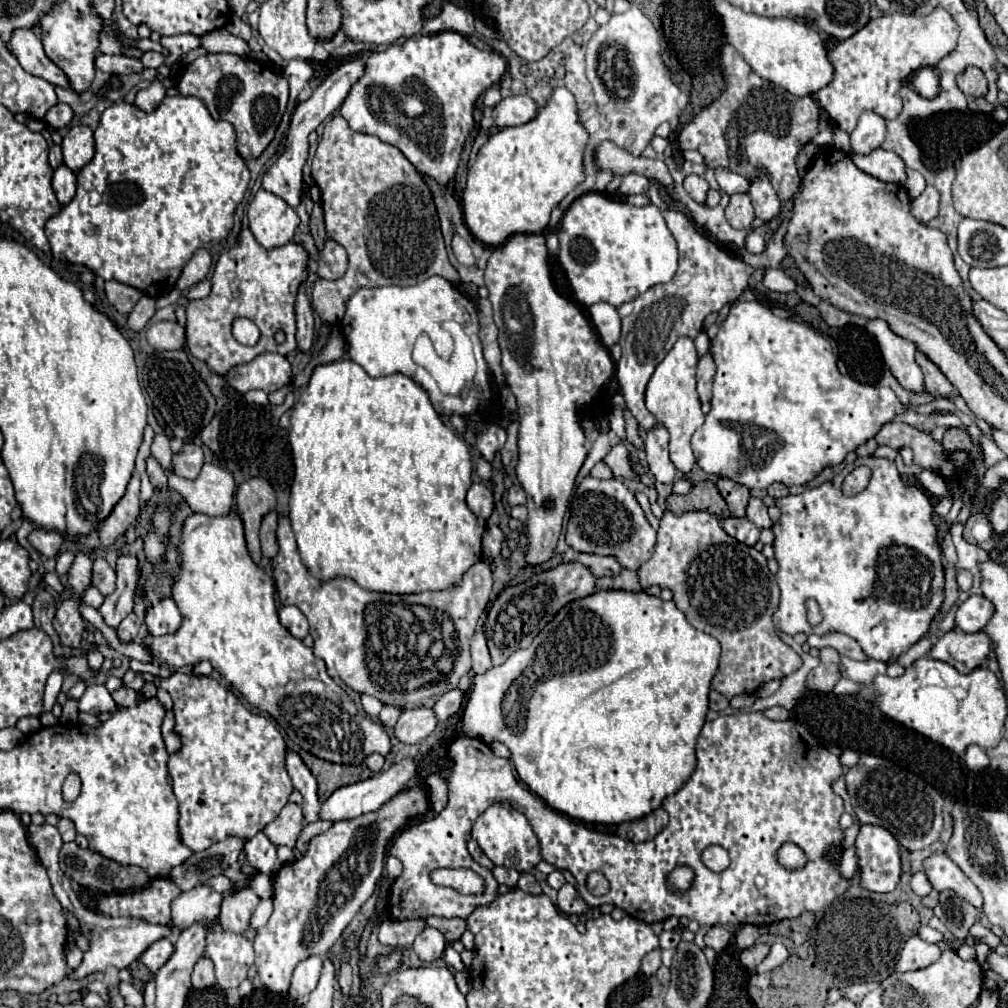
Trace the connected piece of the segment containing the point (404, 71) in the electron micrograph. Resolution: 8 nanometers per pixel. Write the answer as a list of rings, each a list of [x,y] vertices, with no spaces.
[[[458,32],[412,36],[402,44],[392,44],[388,50],[366,58],[366,72],[352,86],[340,114],[348,120],[352,130],[374,134],[380,140],[400,148],[422,174],[446,184],[454,178],[464,142],[474,128],[474,102],[486,88],[500,82],[504,72],[506,60],[500,54],[478,50]]]

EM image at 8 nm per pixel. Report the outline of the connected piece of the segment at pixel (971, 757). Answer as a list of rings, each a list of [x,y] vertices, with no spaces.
[[[970,746],[966,750],[966,754],[964,754],[964,764],[968,766],[968,770],[978,772],[978,770],[984,770],[990,764],[990,760],[988,760],[988,756],[986,756],[986,752],[982,748]]]

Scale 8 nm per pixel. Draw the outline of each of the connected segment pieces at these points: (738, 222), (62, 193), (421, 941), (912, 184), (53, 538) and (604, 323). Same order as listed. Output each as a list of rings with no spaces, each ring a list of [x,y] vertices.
[[[734,194],[724,210],[732,228],[750,228],[754,220],[754,208],[748,194]]]
[[[60,166],[56,168],[54,172],[54,178],[52,178],[52,186],[54,186],[54,192],[58,196],[58,202],[62,206],[66,206],[74,194],[76,194],[76,174],[68,168],[68,166]]]
[[[426,926],[426,928],[416,936],[412,948],[414,948],[414,952],[418,954],[418,958],[420,958],[422,962],[436,962],[438,958],[444,956],[446,940],[444,940],[444,936],[442,936],[436,928]]]
[[[906,170],[906,174],[908,174],[908,180],[906,180],[906,192],[912,196],[912,198],[916,198],[916,196],[920,196],[922,192],[924,192],[924,188],[926,188],[926,182],[924,182],[924,176],[920,174],[920,172],[916,172],[916,170]]]
[[[46,530],[30,532],[28,542],[46,558],[56,558],[62,548],[62,536],[56,532],[46,532]]]
[[[598,302],[588,308],[588,314],[596,328],[600,342],[606,348],[612,348],[620,340],[620,316],[618,316],[616,308],[606,302]]]

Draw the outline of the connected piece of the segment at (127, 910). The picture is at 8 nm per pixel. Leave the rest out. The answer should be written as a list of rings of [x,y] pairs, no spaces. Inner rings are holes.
[[[154,878],[146,888],[134,894],[108,894],[98,902],[98,910],[106,916],[136,916],[152,924],[168,924],[170,902],[180,888],[164,878]]]

